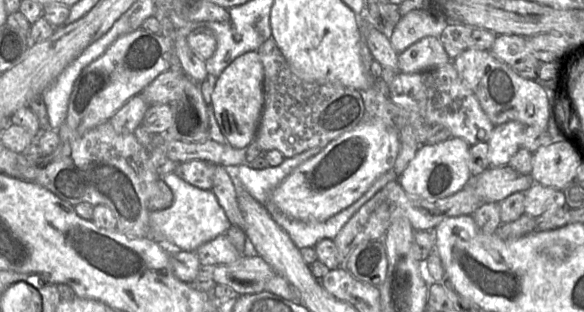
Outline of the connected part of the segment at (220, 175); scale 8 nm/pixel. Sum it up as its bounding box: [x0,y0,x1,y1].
[211,165,245,231]

